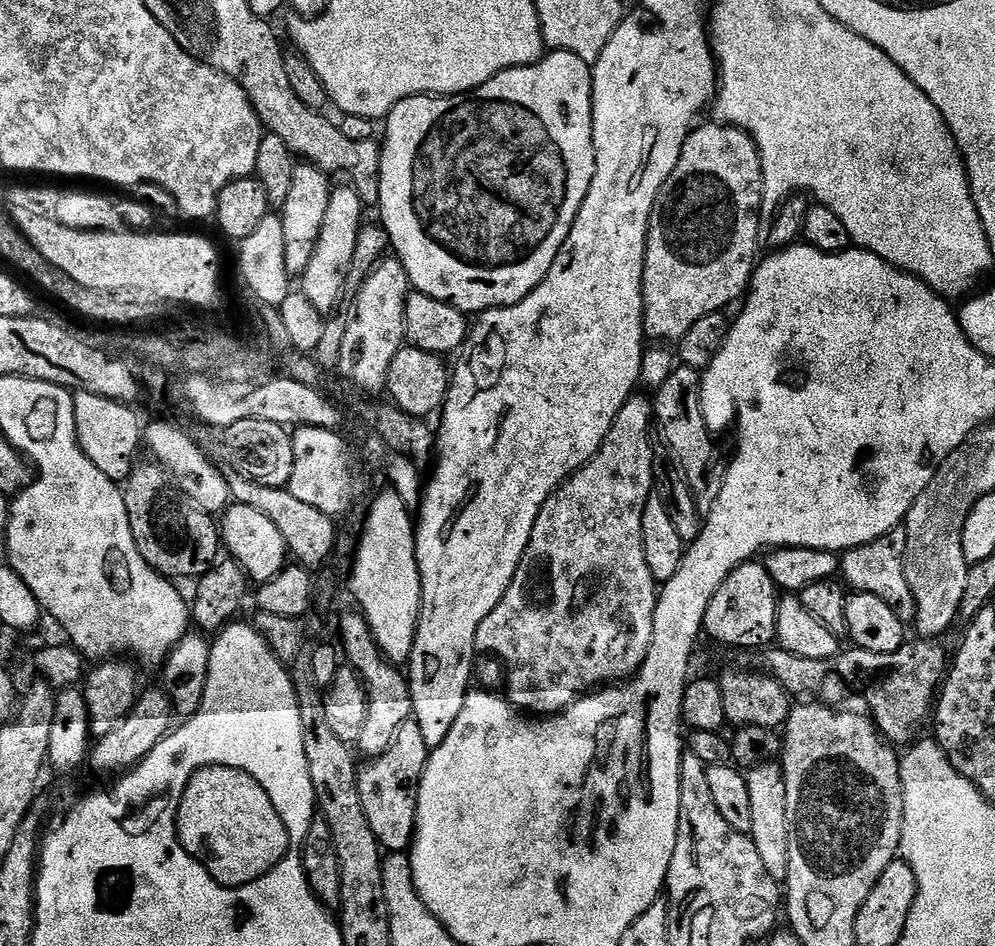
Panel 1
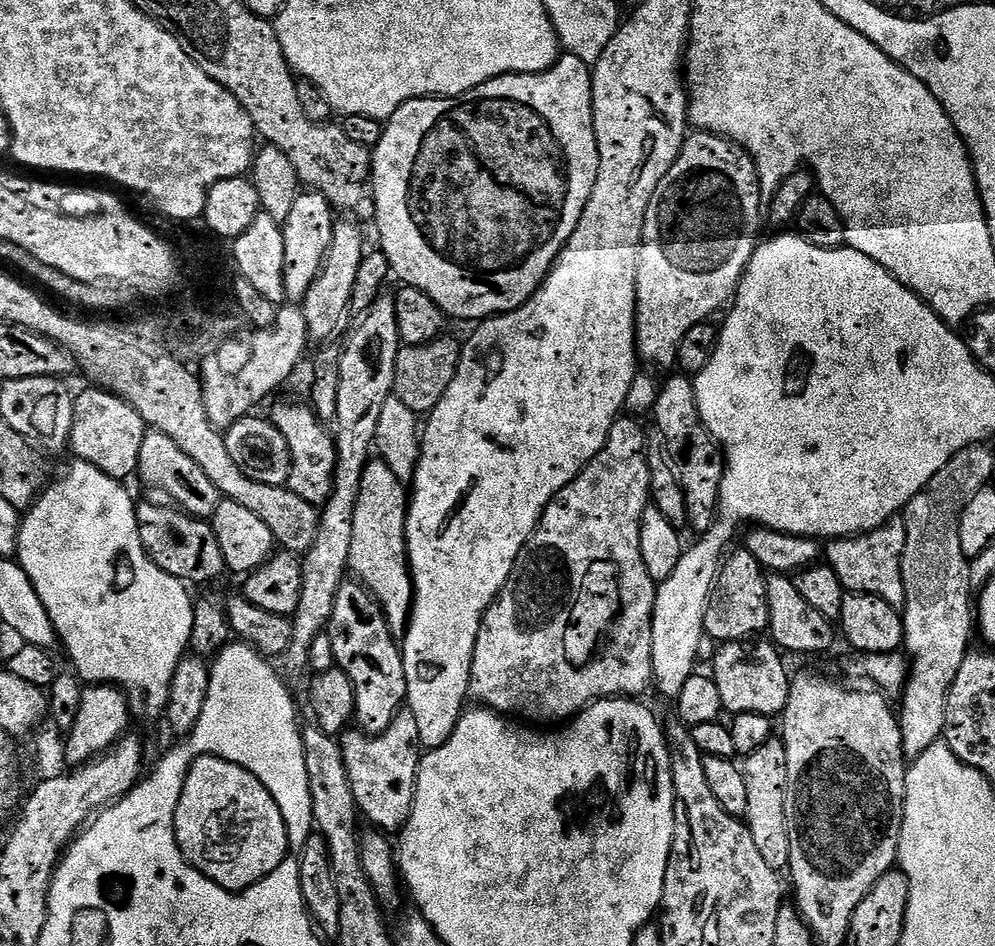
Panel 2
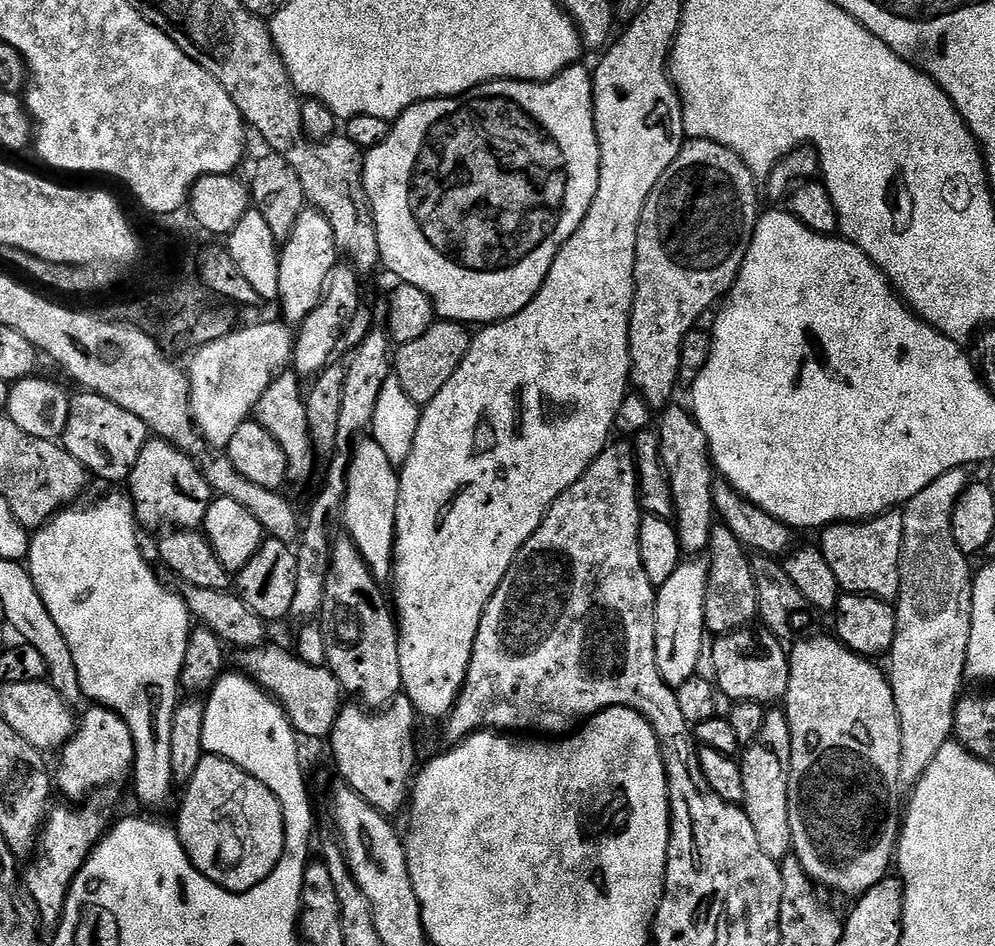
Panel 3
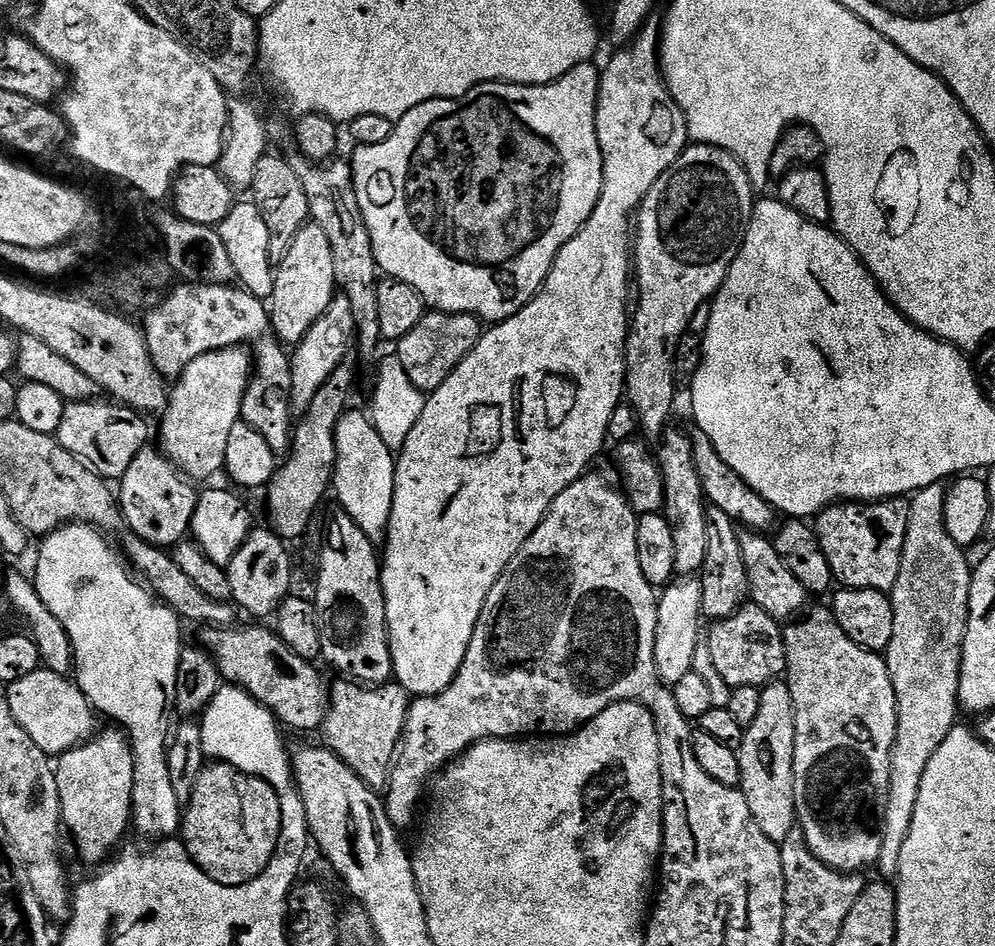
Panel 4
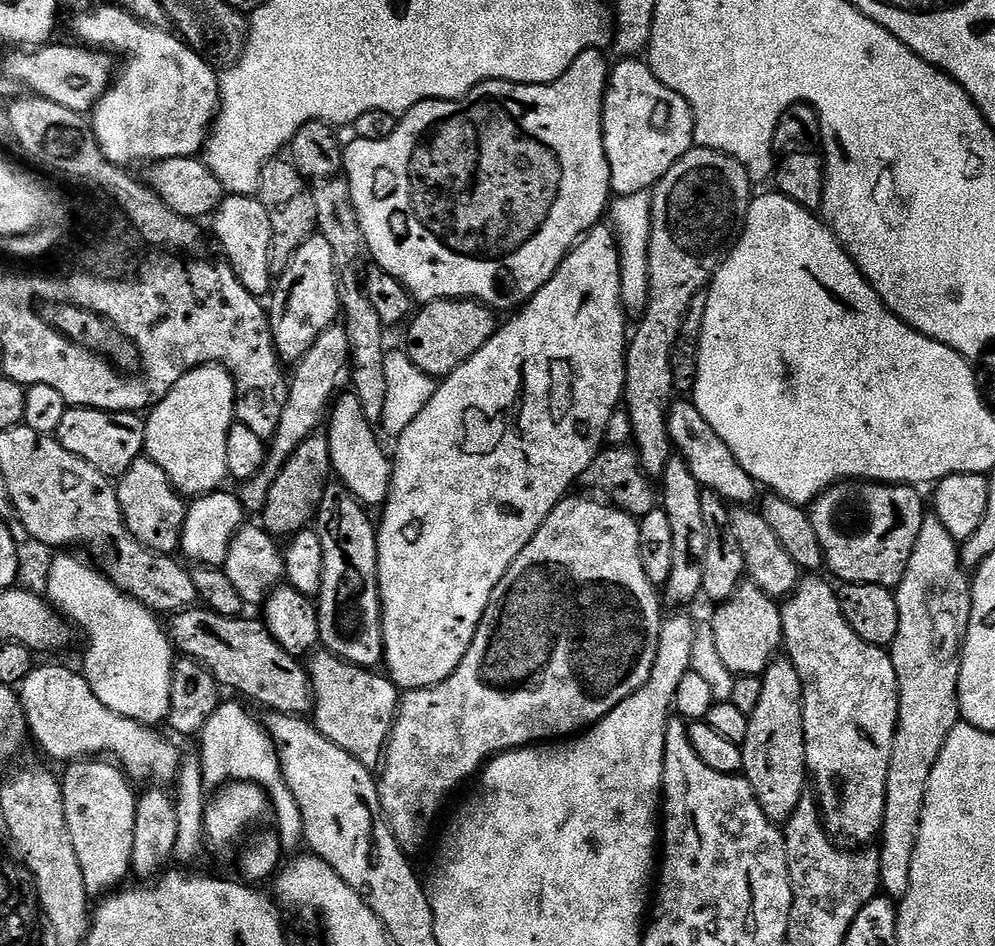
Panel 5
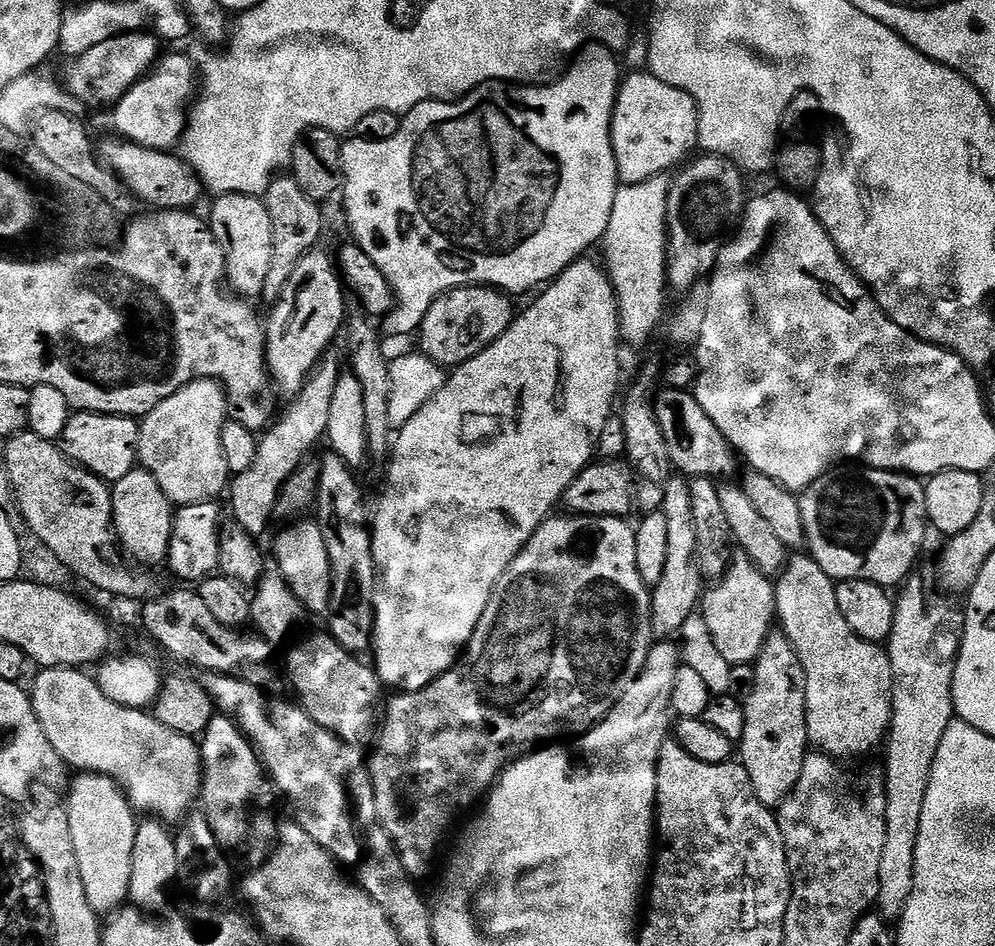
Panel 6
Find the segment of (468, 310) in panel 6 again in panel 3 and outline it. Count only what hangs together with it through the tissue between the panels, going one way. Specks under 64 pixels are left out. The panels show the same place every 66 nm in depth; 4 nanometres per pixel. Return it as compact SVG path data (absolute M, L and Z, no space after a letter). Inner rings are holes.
M440 318L430 326L430 330L426 330L426 334L395 349L394 375L398 382L402 382L402 390L410 394L415 404L429 404L434 394L438 394L438 390L442 390L442 386L446 386L446 382L454 378L454 370L458 370L458 366L466 358L472 338L473 333L465 325L456 320Z

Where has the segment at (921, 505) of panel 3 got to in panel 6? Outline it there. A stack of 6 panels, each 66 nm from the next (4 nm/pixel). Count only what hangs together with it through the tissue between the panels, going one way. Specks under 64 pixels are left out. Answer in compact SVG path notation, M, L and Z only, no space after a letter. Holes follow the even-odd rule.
M917 574L909 575L899 589L896 600L896 617L892 635L886 641L886 651L892 667L892 722L886 733L888 757L884 760L884 797L886 798L886 842L882 846L882 862L878 870L880 894L878 908L885 917L896 918L904 911L904 903L914 882L914 850L918 838L918 826L922 822L922 802L926 802L926 790L932 773L932 763L938 754L942 734L952 725L952 679L956 658L960 654L960 637L964 634L964 612L956 609L951 595L939 596L928 589L928 584Z

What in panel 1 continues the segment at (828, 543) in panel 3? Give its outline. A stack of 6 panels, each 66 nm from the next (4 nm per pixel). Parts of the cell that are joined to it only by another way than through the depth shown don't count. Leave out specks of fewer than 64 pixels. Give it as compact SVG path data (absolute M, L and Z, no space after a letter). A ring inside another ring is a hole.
M898 527L874 542L866 542L866 546L858 546L843 553L840 556L839 575L852 592L865 592L882 598L882 602L886 602L886 606L893 608L900 621L908 626L915 621L916 603L914 594L910 590L910 582L906 582L905 554L906 534L903 527Z

